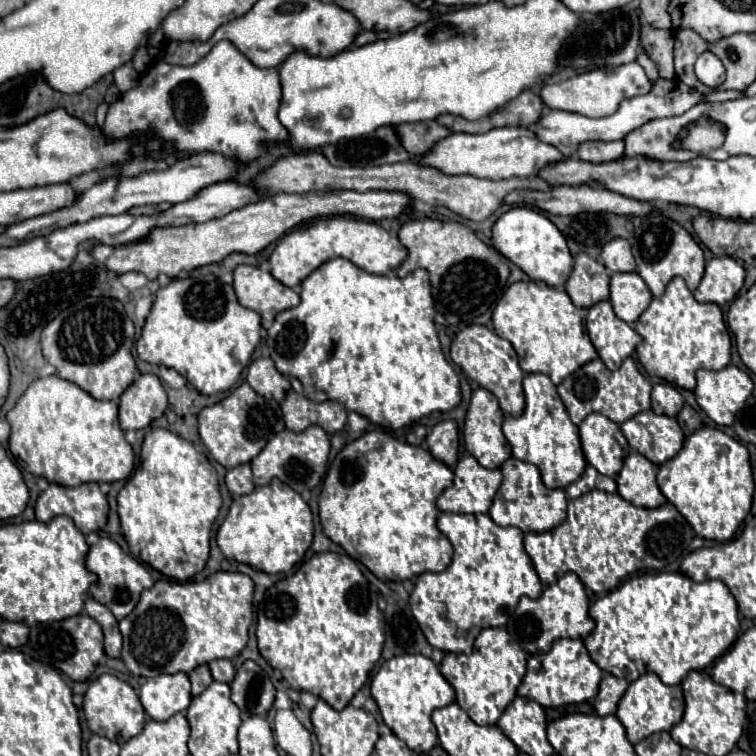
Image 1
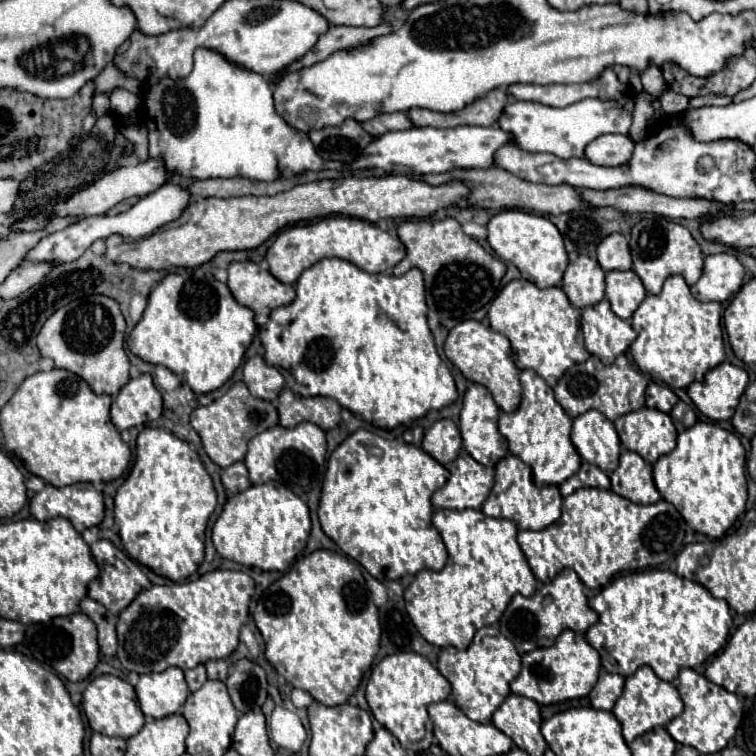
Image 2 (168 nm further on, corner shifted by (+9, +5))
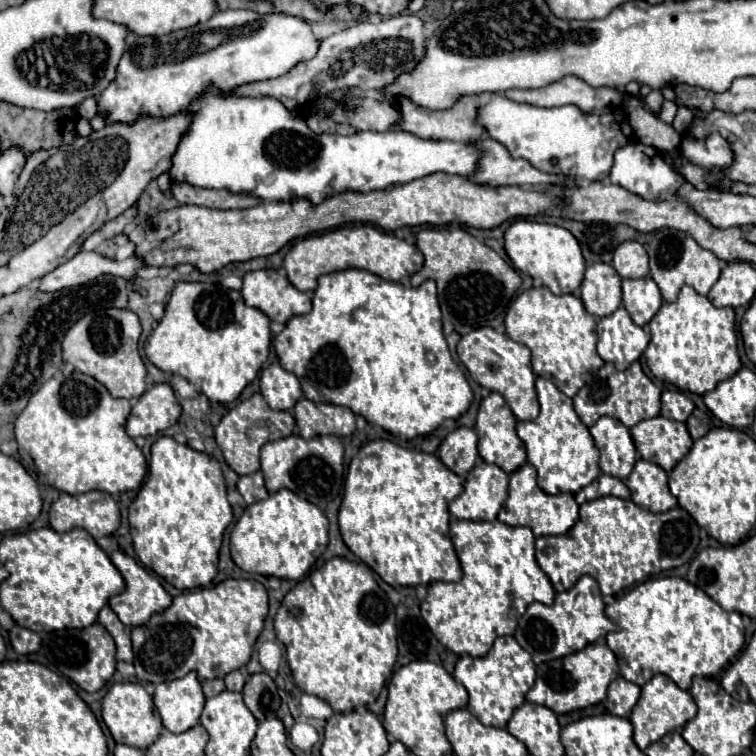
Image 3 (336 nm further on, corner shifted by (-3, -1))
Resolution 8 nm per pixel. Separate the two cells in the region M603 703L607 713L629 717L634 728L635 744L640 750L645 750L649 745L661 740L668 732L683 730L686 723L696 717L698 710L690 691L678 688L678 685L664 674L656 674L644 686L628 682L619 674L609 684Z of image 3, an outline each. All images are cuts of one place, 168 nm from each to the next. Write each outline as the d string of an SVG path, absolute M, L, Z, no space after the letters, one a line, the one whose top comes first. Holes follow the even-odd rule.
M623 675L609 684L605 701L607 713L613 716L629 717L641 694L641 686L628 682Z
M656 674L644 686L641 686L641 694L638 702L629 715L630 722L634 728L635 744L640 750L652 745L663 738L665 734L672 731L681 731L690 720L696 717L698 708L694 697L689 690L682 690L664 674Z

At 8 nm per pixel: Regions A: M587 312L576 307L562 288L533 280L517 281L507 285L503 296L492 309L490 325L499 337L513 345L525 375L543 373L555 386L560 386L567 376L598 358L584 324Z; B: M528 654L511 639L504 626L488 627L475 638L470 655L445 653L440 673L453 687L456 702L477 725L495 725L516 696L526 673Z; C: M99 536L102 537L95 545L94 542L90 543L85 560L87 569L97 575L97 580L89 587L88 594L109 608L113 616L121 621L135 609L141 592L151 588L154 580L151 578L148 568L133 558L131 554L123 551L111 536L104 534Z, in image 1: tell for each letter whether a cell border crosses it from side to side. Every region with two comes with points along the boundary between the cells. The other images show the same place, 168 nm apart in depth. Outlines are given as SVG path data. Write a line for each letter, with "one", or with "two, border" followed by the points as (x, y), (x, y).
A: one
B: one
C: one

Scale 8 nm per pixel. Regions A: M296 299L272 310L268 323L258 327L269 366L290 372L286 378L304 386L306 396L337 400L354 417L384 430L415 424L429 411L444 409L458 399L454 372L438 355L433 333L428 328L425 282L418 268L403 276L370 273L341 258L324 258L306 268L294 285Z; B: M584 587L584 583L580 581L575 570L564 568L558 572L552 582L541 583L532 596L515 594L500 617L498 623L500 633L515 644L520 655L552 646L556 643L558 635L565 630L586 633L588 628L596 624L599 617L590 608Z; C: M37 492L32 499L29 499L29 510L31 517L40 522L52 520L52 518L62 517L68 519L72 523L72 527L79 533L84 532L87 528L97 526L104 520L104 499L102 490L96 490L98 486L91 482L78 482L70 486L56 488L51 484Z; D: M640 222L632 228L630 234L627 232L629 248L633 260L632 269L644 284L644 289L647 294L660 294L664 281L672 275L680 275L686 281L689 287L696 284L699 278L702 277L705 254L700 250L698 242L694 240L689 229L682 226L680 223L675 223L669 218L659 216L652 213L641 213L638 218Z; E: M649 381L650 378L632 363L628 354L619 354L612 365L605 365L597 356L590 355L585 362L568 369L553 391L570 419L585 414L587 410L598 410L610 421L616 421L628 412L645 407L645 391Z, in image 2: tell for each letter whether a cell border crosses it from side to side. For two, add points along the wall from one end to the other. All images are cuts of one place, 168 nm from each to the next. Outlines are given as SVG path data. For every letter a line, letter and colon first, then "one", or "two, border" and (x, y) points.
A: one
B: one
C: one
D: one
E: one

